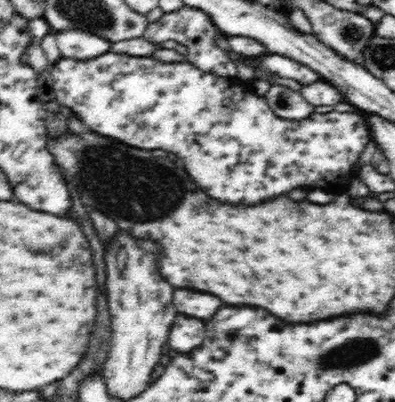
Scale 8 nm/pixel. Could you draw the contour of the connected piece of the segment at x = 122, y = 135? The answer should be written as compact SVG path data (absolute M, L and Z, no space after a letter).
M107 51L105 54L85 59L73 59L61 57L51 66L50 75L53 79L52 89L56 97L56 105L67 106L71 112L81 119L85 126L88 126L91 131L99 133L101 136L114 138L118 142L124 142L129 146L141 148L145 150L166 150L177 154L187 168L187 174L191 178L195 178L195 184L207 192L211 198L217 198L221 202L227 204L255 204L255 202L263 202L269 198L275 198L279 194L285 194L293 188L299 186L309 186L309 188L319 188L331 194L346 194L347 182L355 178L355 163L359 160L359 156L369 141L373 140L369 125L365 120L365 116L360 111L354 112L338 112L331 111L330 113L311 113L303 120L287 120L279 118L268 105L266 97L258 96L253 89L252 82L242 81L237 77L223 78L210 72L203 72L200 68L189 63L187 60L183 62L161 62L151 56L129 56L128 54L113 54Z

